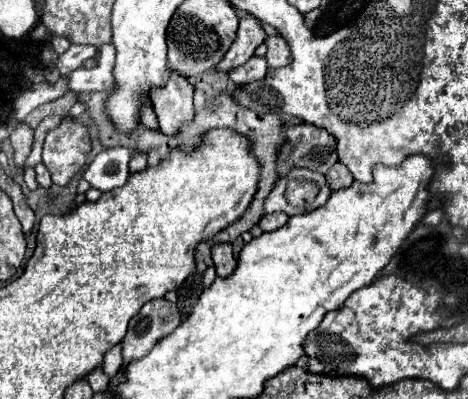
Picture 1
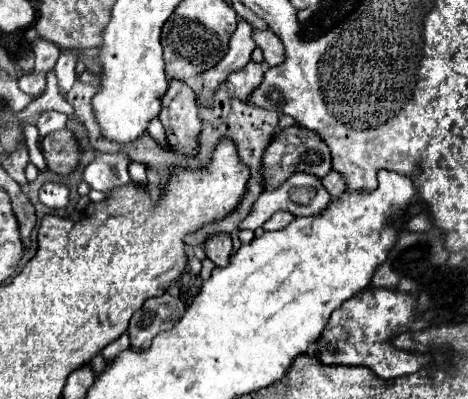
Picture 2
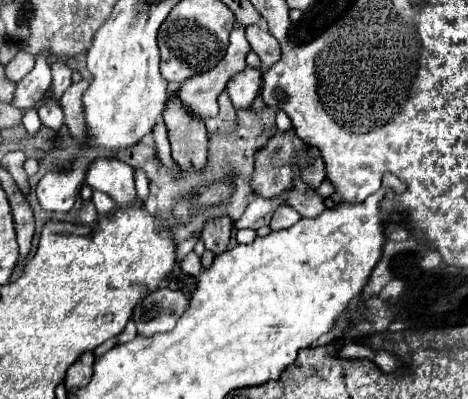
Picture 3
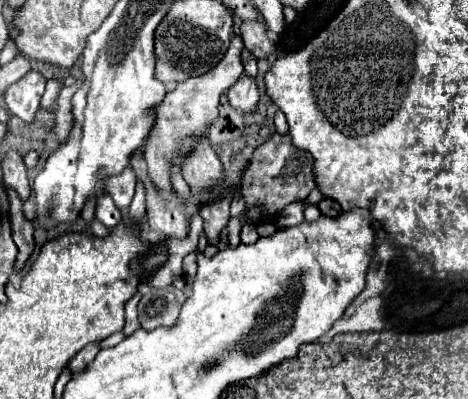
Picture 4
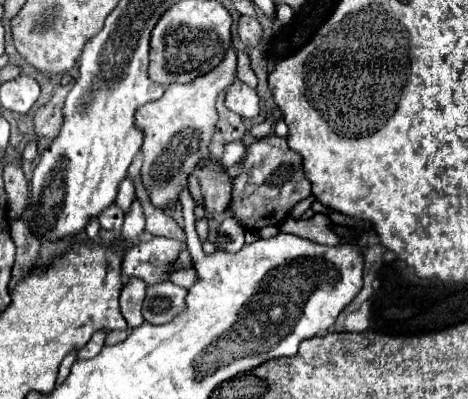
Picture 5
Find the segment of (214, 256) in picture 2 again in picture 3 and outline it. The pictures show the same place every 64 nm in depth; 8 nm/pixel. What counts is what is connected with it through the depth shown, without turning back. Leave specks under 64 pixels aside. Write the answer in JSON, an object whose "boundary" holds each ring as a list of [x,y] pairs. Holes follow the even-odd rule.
{"boundary":[[[230,216],[210,218],[202,228],[202,242],[206,244],[208,250],[212,250],[214,254],[220,254],[220,252],[224,252],[228,248],[230,228],[232,228]]]}

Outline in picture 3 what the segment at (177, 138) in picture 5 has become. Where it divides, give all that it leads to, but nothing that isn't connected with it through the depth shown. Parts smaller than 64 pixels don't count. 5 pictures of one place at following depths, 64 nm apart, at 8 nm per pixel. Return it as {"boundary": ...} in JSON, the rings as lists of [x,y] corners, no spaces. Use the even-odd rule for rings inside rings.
{"boundary":[[[234,28],[232,34],[230,34],[230,46],[228,46],[228,50],[226,50],[226,56],[224,56],[212,70],[208,70],[208,72],[204,72],[204,74],[198,74],[198,76],[192,76],[192,78],[188,78],[188,80],[182,82],[182,86],[176,90],[176,96],[180,98],[180,102],[182,102],[184,106],[190,108],[190,114],[192,114],[194,118],[204,120],[204,118],[208,118],[208,116],[216,116],[216,114],[218,114],[218,96],[220,96],[220,92],[226,88],[228,80],[230,80],[234,74],[238,74],[238,72],[242,72],[242,70],[246,68],[244,58],[246,58],[248,52],[250,52],[250,44],[248,44],[248,40],[246,40],[246,36],[244,36],[244,28]]]}

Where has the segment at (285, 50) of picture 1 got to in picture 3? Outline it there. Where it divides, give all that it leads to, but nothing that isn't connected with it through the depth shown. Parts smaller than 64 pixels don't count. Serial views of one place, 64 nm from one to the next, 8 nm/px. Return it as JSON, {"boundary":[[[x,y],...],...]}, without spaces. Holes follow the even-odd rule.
{"boundary":[[[256,24],[246,26],[246,40],[252,52],[256,52],[258,58],[262,60],[262,66],[272,66],[280,58],[280,44],[268,32],[268,28],[262,28]]]}

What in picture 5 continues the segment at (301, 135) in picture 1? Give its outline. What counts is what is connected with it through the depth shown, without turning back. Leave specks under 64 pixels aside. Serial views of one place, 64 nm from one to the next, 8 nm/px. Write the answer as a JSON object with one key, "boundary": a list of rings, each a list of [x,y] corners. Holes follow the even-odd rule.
{"boundary":[[[264,136],[248,146],[242,160],[240,174],[232,180],[232,200],[228,210],[234,214],[240,226],[248,230],[260,230],[264,226],[280,226],[296,202],[310,196],[310,182],[304,178],[302,162],[296,152],[286,144],[286,138]]]}

